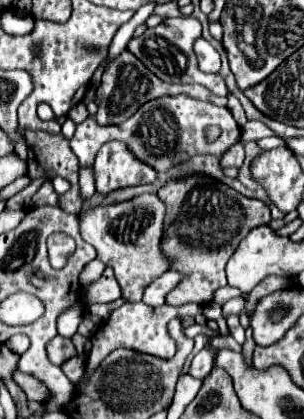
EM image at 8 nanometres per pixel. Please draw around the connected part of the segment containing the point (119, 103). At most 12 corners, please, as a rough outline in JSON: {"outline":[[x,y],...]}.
{"outline":[[131,51],[103,71],[99,125],[127,121],[143,103],[187,93],[227,105],[203,85],[163,83]]}

